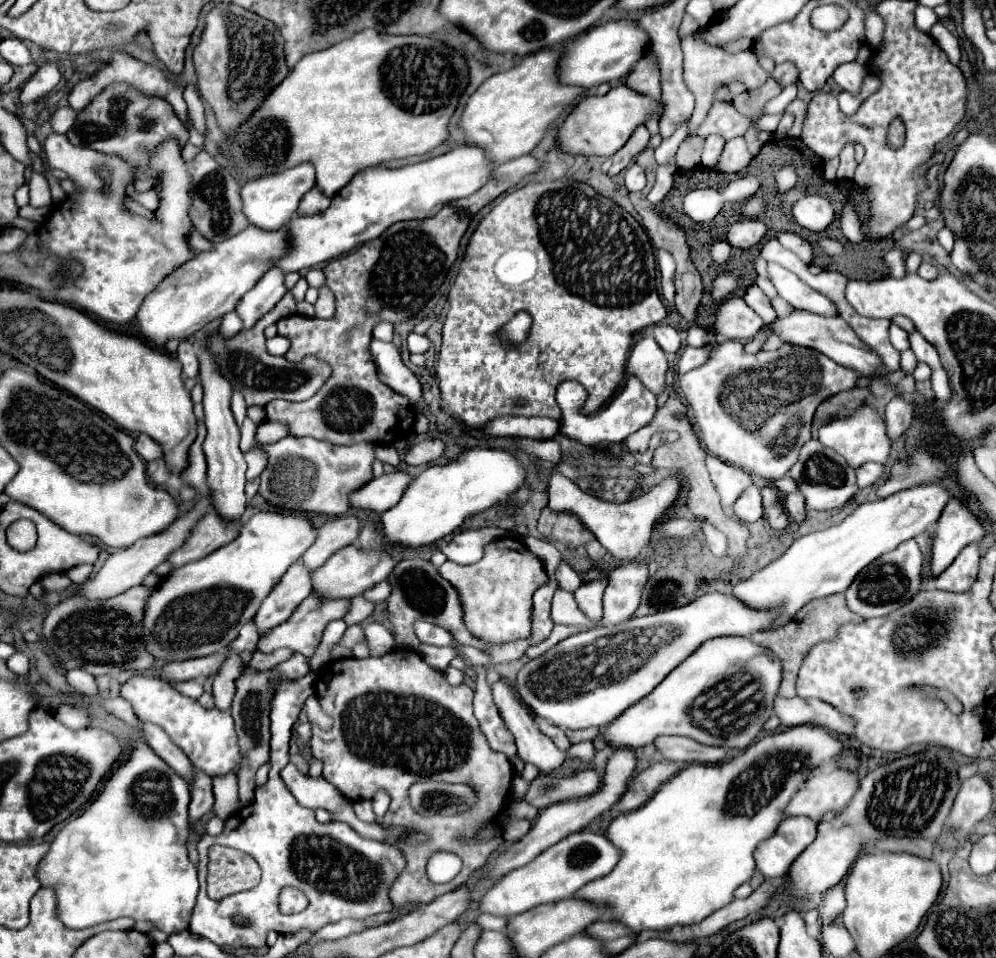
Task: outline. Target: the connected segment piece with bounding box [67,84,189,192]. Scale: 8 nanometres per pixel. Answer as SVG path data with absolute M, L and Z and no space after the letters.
M113 84L105 88L77 116L77 122L67 132L67 138L75 146L87 146L103 154L115 154L123 158L127 164L133 164L135 192L147 192L155 186L155 180L157 180L157 172L151 170L149 166L151 152L155 152L155 148L167 138L173 138L177 140L179 146L185 146L189 132L187 128L183 128L181 120L175 116L173 108L165 100L139 94L127 84Z

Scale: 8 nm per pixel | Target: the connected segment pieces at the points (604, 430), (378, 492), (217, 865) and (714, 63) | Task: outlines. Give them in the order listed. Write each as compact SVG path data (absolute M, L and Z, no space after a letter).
M629 376L623 390L611 400L607 408L591 416L591 422L587 422L587 430L561 430L565 436L579 440L581 444L599 444L599 442L621 442L629 434L637 432L637 428L647 426L653 420L653 412L657 410L657 398L651 394L635 376Z
M395 470L373 478L369 484L351 494L351 506L381 514L399 502L399 498L403 496L403 488L407 488L411 480L413 478L405 470Z
M225 846L209 848L209 874L207 892L219 900L231 894L251 890L261 880L259 864L245 852L231 850Z
M697 34L685 36L681 42L681 48L683 48L684 55L683 77L697 98L695 112L689 120L689 136L693 136L695 130L699 128L699 124L705 120L705 116L711 110L711 104L715 100L715 92L719 88L727 88L733 80L743 82L745 88L759 88L769 78L769 74L759 66L759 62L755 60L755 56L749 50L739 52L739 54L731 54L731 52L725 52L723 48L711 48Z

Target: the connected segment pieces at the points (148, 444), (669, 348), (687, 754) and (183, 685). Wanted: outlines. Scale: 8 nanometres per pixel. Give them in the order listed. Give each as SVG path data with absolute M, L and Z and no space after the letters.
M139 434L139 436L135 438L135 450L137 450L137 454L139 454L143 460L147 460L147 462L157 460L157 458L163 458L161 446L159 446L155 440L151 440L147 434Z
M657 324L653 328L653 336L657 340L657 344L665 350L665 352L677 352L679 346L681 346L681 340L679 340L679 334L673 326L669 324Z
M659 736L653 740L653 746L663 754L663 758L673 762L701 762L717 764L725 760L727 752L723 748L705 746L685 736Z
M195 680L189 682L179 682L179 684L171 684L177 692L181 692L183 696L191 696L191 698L199 698L203 694L203 686Z

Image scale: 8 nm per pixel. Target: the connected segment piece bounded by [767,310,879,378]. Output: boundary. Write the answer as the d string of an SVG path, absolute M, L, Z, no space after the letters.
M793 310L791 314L783 316L783 318L775 318L771 324L767 324L771 328L773 334L777 334L783 342L787 344L795 344L795 346L805 346L805 348L813 348L825 356L829 356L831 360L839 362L841 366L847 368L855 368L859 374L863 376L871 376L877 366L879 366L879 358L873 350L869 350L851 330L851 326L839 318L839 316L819 316L815 312L803 312L803 310Z

